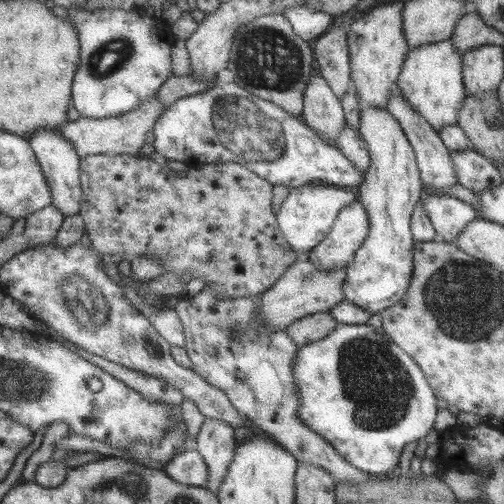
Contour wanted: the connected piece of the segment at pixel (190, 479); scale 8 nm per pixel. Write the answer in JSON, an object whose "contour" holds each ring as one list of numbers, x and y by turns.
{"contour":[[194,447,174,456,164,471,172,480,190,486,203,487,208,480,208,465]]}

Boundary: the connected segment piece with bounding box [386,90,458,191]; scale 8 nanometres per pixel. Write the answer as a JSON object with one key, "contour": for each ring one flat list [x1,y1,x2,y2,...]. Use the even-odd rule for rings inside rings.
{"contour":[[396,90,390,95,386,108,388,112,391,112,391,115,398,120,407,139,413,146,423,186,434,187,434,189,440,191,440,189,446,189,446,187,458,183,458,176,454,163,452,162,450,150,448,150,448,147,443,143,439,132,406,101,406,97,402,95,402,91]]}

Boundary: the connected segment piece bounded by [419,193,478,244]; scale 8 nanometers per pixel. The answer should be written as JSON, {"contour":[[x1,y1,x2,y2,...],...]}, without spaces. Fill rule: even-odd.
{"contour":[[423,194,420,198,432,225,437,232,437,240,456,244,456,237,468,223,478,218,472,205,462,202,454,195]]}

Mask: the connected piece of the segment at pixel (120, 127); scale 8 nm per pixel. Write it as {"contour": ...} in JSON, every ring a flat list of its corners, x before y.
{"contour":[[158,95,150,97,140,108,134,111,108,117,105,119,86,118,80,116,77,121,70,121,66,126,58,129,62,135,66,135,70,141,76,143,78,155,84,158,86,155,120,155,134,154,141,155,141,148,145,143,146,134,154,128,156,120,164,112,163,103,159,100]]}

